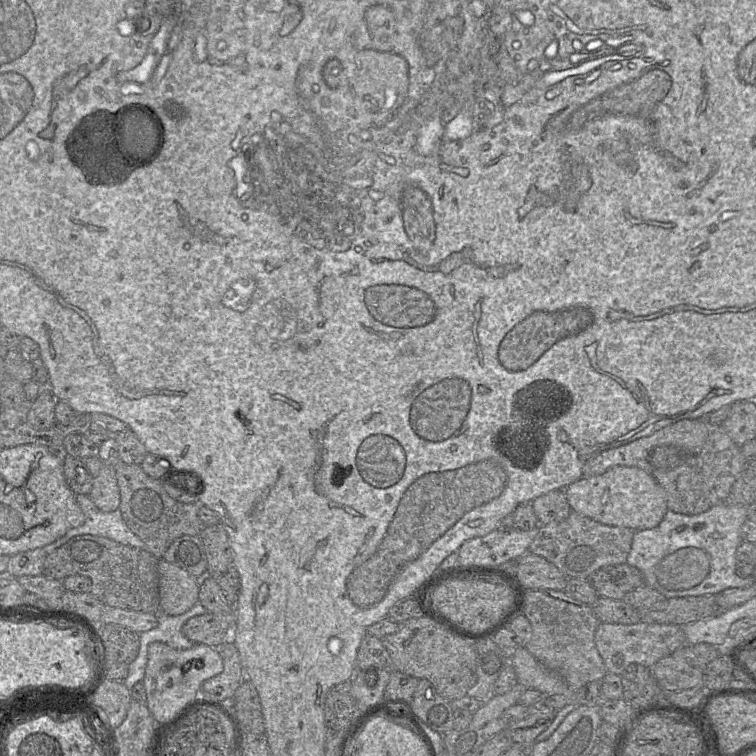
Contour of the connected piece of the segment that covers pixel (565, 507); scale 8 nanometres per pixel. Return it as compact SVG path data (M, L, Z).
M564 489L550 491L535 498L531 503L538 518L538 526L564 520L572 511Z

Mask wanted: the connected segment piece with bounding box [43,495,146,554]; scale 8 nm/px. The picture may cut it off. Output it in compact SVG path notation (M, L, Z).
M76 495L76 500L85 516L84 523L68 530L62 537L44 546L43 549L47 554L78 535L103 536L124 545L146 549L145 543L129 529L119 509L109 513L102 512L95 506L89 495Z

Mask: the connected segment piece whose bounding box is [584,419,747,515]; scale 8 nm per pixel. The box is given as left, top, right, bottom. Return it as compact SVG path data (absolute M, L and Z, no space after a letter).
M683 419L625 445L597 453L585 464L584 476L599 475L614 466L640 468L664 489L668 510L693 515L726 501L746 460L740 446L721 425L703 419Z

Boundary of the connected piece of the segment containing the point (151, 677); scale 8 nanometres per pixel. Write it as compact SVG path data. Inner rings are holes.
M155 641L148 646L146 671L142 679L146 690L146 706L155 721L172 718L188 701L200 695L201 684L223 671L223 660L217 649L195 643L188 649L174 649Z

